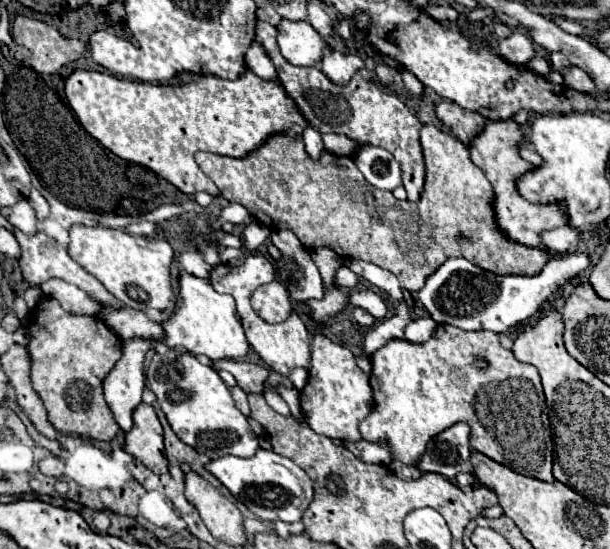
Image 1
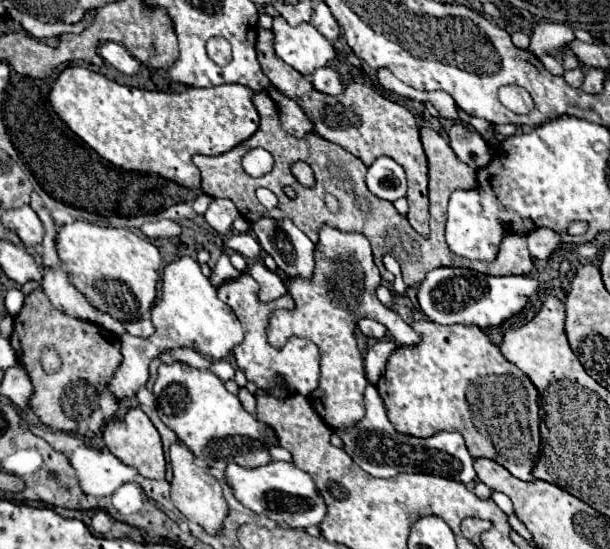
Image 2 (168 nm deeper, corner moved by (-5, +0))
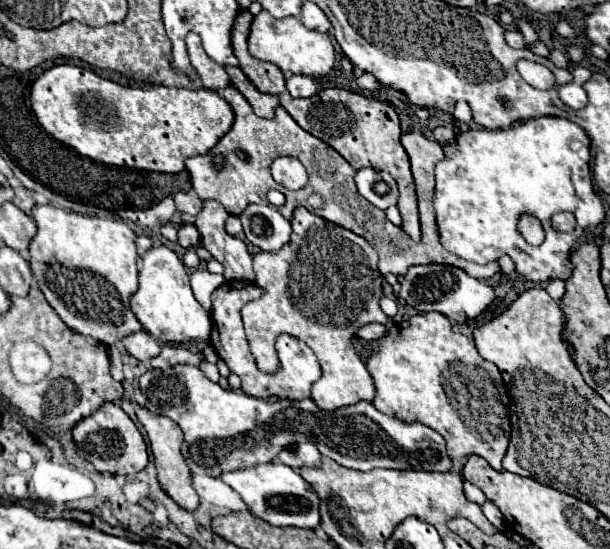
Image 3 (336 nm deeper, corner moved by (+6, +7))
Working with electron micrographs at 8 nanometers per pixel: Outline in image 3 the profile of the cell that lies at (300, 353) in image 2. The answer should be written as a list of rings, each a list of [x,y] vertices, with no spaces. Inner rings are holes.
[[[228,281],[222,287],[218,287],[212,293],[212,331],[210,335],[210,343],[216,349],[216,353],[226,361],[226,365],[230,367],[232,373],[236,373],[242,379],[242,391],[258,397],[258,399],[268,399],[268,397],[286,397],[286,399],[304,399],[310,397],[310,387],[314,381],[320,379],[320,363],[316,359],[316,355],[312,353],[312,349],[292,337],[292,335],[280,335],[276,341],[276,351],[278,351],[278,359],[280,359],[280,367],[274,373],[264,373],[256,367],[254,355],[250,351],[250,345],[246,341],[246,333],[244,333],[244,325],[242,325],[242,313],[240,309],[248,303],[254,301],[258,297],[264,295],[264,289],[258,287],[252,281]]]

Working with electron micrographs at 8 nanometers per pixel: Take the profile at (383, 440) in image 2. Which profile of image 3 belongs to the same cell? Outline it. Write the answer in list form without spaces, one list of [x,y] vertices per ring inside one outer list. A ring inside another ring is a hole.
[[[182,369],[180,375],[154,377],[146,389],[146,407],[162,417],[170,417],[184,431],[182,455],[192,473],[218,477],[222,471],[246,469],[272,461],[282,449],[312,441],[324,457],[358,471],[376,467],[386,469],[418,469],[418,471],[450,471],[452,459],[446,453],[446,441],[434,429],[422,423],[404,423],[380,413],[370,401],[358,401],[328,413],[312,399],[300,401],[264,401],[246,395],[240,389],[222,389],[212,383],[200,369]]]

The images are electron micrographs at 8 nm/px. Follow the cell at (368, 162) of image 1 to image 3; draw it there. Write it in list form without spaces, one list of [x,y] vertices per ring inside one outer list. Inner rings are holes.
[[[360,169],[356,173],[356,187],[362,197],[366,197],[378,209],[386,209],[398,201],[398,187],[390,173],[376,169]]]

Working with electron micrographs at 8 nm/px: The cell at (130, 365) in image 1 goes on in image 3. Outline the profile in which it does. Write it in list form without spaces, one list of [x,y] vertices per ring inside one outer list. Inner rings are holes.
[[[166,245],[152,247],[142,255],[142,269],[140,269],[140,287],[130,297],[130,307],[142,327],[164,343],[190,343],[194,339],[210,341],[212,319],[210,313],[196,301],[190,279],[186,273],[186,265],[178,255],[168,249]]]

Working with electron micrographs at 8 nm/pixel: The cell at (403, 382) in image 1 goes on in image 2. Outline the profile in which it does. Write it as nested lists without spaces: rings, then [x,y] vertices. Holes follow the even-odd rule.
[[[431,320],[411,322],[411,328],[419,332],[419,344],[399,346],[385,372],[377,382],[377,390],[387,406],[387,416],[391,424],[409,436],[427,438],[435,432],[459,432],[465,438],[467,450],[473,458],[489,458],[507,468],[519,480],[535,480],[531,474],[539,452],[539,406],[537,390],[527,376],[523,376],[517,366],[507,362],[499,348],[491,344],[487,334],[479,326],[441,326]]]

